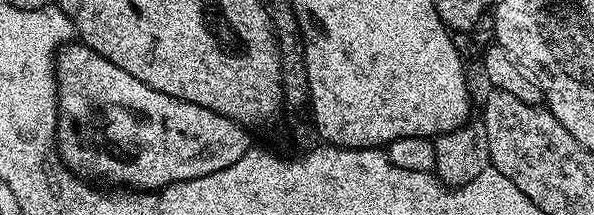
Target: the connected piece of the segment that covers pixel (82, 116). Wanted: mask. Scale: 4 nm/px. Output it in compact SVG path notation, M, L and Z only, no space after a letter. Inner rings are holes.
M66 44L57 51L55 59L55 89L57 92L57 153L61 155L62 162L74 172L81 172L86 166L93 174L106 174L117 182L122 182L122 187L132 188L137 192L156 192L162 186L170 186L176 182L195 180L199 176L207 176L211 172L219 172L223 168L231 168L235 160L239 160L251 148L249 142L250 131L237 122L231 121L227 116L219 116L199 104L191 104L187 100L179 100L175 96L167 96L167 92L155 92L155 88L147 88L143 80L135 80L131 72L123 72L123 68L115 68L111 60L99 56L92 48L84 44Z

